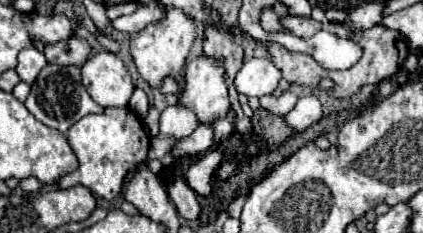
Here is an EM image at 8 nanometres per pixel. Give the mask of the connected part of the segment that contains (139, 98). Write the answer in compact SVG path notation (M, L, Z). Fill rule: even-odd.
M136 89L136 91L134 91L134 95L132 95L132 99L130 99L130 109L136 113L136 117L138 117L140 121L146 119L148 109L150 109L150 103L148 103L148 97L146 97L146 93L144 93L142 89Z

